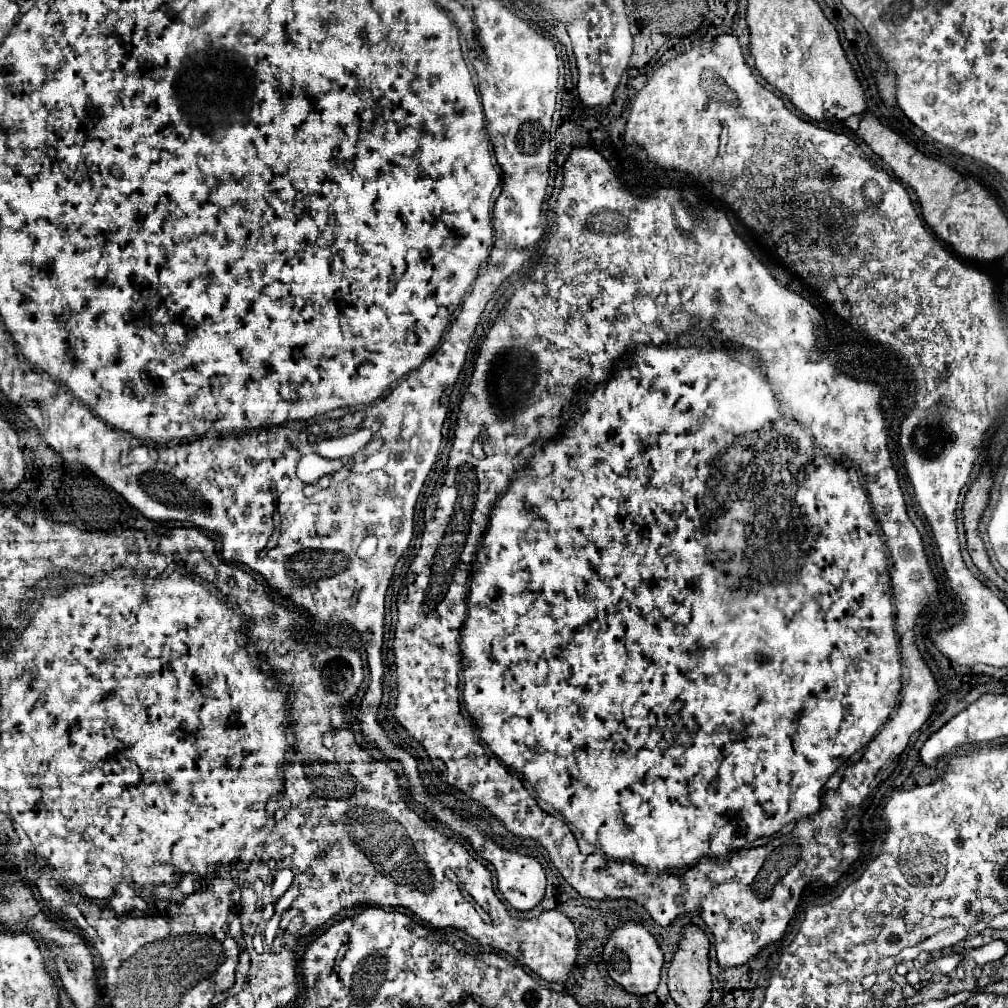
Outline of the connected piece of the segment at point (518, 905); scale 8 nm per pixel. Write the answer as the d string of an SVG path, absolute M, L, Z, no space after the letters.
M485 838L485 842L479 844L479 856L489 860L497 870L497 888L505 896L505 900L511 904L511 908L531 910L543 900L547 880L545 880L545 870L537 862L537 858L523 856L523 854L509 854L507 850L499 848L491 838Z

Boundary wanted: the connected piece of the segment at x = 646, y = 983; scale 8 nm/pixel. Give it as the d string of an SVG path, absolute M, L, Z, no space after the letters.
M625 922L609 934L609 940L603 950L603 960L607 964L609 976L627 992L645 996L657 990L661 968L663 968L663 952L659 950L655 938L635 922Z

